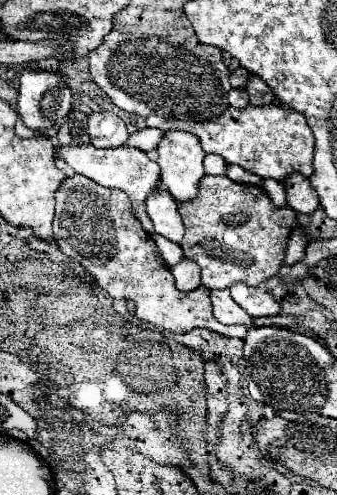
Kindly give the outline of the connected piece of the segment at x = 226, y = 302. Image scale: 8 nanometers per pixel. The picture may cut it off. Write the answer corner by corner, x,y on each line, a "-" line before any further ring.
211,291
211,301
213,301
213,313
219,321
229,321
229,323
241,323
241,325
251,325
251,317
247,315
245,309
235,305
231,301
231,295
225,291

